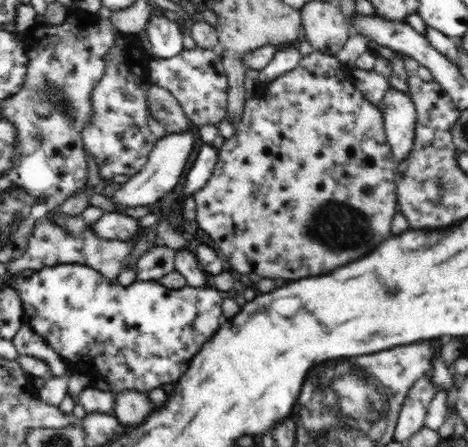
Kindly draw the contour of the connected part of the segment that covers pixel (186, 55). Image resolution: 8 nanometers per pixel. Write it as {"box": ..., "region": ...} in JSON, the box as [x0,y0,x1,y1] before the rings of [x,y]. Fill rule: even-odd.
{"box":[146,49,228,126],"region":[[[182,49],[170,59],[152,58],[146,71],[151,84],[164,87],[178,99],[186,116],[196,126],[218,124],[227,117],[228,75],[215,49]]]}

